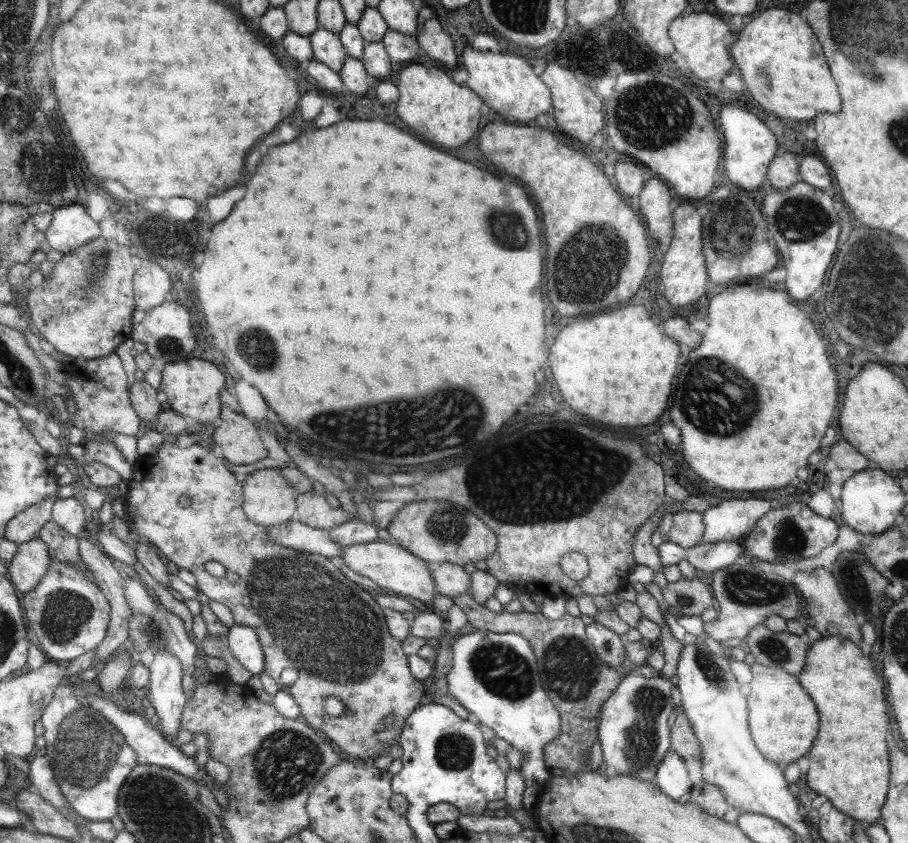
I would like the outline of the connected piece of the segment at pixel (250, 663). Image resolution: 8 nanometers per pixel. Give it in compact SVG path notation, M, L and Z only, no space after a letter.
M245 625L229 628L228 644L234 658L252 675L260 675L265 670L265 659L256 630Z

